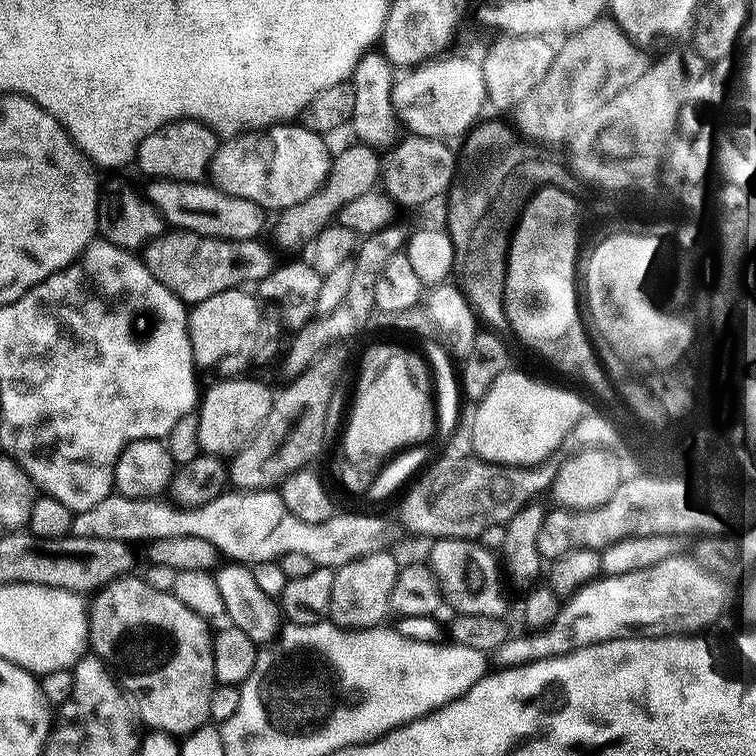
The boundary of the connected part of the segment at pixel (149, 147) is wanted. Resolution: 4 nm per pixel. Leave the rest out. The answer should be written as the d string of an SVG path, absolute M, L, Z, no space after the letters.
M175 120L142 138L136 151L135 166L152 180L179 180L200 182L211 169L212 159L218 147L218 137L212 129L197 120Z

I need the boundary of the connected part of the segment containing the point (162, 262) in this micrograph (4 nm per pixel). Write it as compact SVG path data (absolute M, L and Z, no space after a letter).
M168 230L152 240L142 252L145 266L170 291L187 300L189 305L201 304L205 293L220 283L223 291L229 287L238 288L244 272L236 268L236 256L231 257L231 240L216 240L212 236L199 236L183 230Z

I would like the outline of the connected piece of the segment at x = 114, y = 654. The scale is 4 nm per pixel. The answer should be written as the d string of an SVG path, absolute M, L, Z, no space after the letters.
M132 574L122 575L119 579L113 580L95 593L94 598L96 598L96 601L93 604L91 601L88 614L90 648L95 655L99 656L101 660L107 662L114 669L120 687L134 701L135 715L145 724L158 726L158 730L162 733L163 739L167 743L179 746L184 740L193 737L200 727L209 723L210 694L216 689L217 685L216 675L214 674L214 650L212 649L214 632L213 629L208 629L211 628L209 621L203 620L198 614L194 614L194 610L190 610L190 606L182 606L182 602L178 602L178 598L173 596L171 592L154 590L143 578L136 577L135 580L133 576Z

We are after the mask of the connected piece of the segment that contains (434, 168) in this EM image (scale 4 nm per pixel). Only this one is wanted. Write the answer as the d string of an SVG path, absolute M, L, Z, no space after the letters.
M405 135L405 140L401 139L387 153L386 159L382 164L382 188L386 193L389 201L396 204L428 204L431 200L436 200L445 195L451 188L453 179L456 175L456 165L458 163L457 153L451 152L447 148L443 139L434 136L414 136Z

